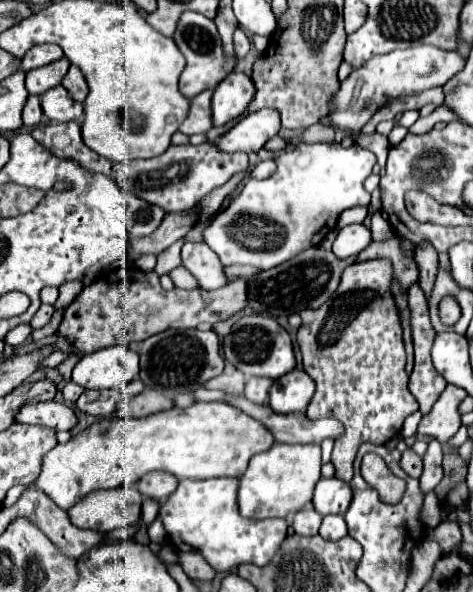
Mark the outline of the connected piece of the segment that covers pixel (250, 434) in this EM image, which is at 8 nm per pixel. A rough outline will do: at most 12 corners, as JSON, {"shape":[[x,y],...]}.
{"shape":[[228,402],[104,418],[48,450],[70,510],[152,470],[234,476],[272,434]]}

